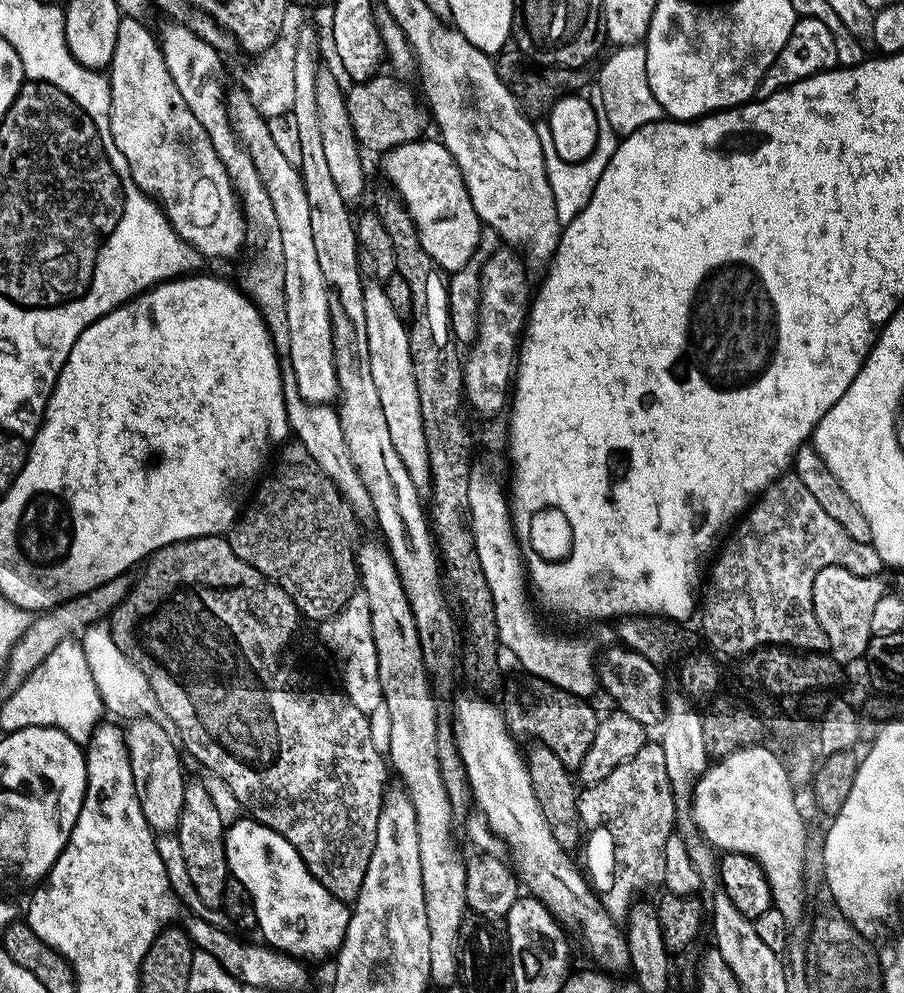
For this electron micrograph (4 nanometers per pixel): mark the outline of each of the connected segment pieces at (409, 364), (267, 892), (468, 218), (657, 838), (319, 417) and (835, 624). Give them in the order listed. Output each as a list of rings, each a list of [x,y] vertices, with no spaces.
[[[367,279],[363,286],[363,305],[366,315],[367,346],[370,355],[370,374],[385,411],[386,426],[389,427],[390,440],[402,464],[406,466],[415,490],[421,496],[431,493],[432,472],[429,470],[429,456],[426,450],[425,426],[419,405],[417,383],[414,379],[413,358],[407,325],[394,310],[390,298],[386,297],[383,283]]]
[[[241,818],[229,825],[224,833],[224,849],[226,850],[229,875],[238,880],[250,894],[254,904],[254,914],[258,918],[265,940],[274,948],[292,956],[324,956],[333,955],[345,940],[349,928],[351,907],[330,894],[328,890],[312,874],[308,867],[290,846],[282,834],[270,830],[270,826],[259,824],[251,818]]]
[[[433,138],[403,143],[389,150],[383,155],[382,168],[385,176],[394,184],[394,190],[407,206],[408,213],[414,218],[415,228],[418,230],[419,241],[430,258],[447,273],[459,272],[468,263],[471,263],[473,254],[483,232],[483,224],[470,202],[469,191],[466,190],[465,179],[462,172],[454,162],[453,155],[446,150],[443,141]]]
[[[660,743],[644,744],[642,750],[634,754],[634,758],[622,762],[618,770],[612,771],[610,778],[602,778],[602,782],[587,785],[579,793],[579,797],[578,814],[586,833],[586,843],[583,845],[584,864],[588,867],[586,876],[595,895],[600,898],[621,896],[622,899],[631,901],[632,895],[644,892],[642,885],[663,885],[666,874],[666,842],[670,842],[674,834],[675,828],[672,827],[676,824],[678,801],[672,790],[670,774],[666,774],[666,754]]]
[[[290,370],[284,372],[284,401],[288,411],[288,427],[294,433],[298,443],[306,446],[306,450],[310,450],[310,458],[314,458],[314,462],[318,462],[318,466],[326,470],[328,477],[335,482],[336,489],[348,501],[349,508],[357,513],[371,513],[372,495],[360,477],[354,458],[350,456],[350,450],[346,446],[346,434],[342,434],[339,411],[326,404],[306,403],[296,385],[295,374]]]
[[[843,564],[826,566],[818,570],[814,578],[812,609],[828,639],[830,655],[845,666],[865,655],[866,648],[862,641],[867,642],[873,637],[874,606],[878,606],[878,598],[886,594],[882,581],[880,576],[862,576],[859,571]]]

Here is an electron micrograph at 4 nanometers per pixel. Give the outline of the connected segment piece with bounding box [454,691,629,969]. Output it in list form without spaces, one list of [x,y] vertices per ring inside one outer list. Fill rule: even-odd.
[[[464,692],[457,698],[454,724],[460,760],[464,763],[464,773],[468,775],[471,799],[480,807],[477,808],[479,815],[484,817],[495,836],[520,855],[519,871],[522,876],[524,871],[530,887],[540,888],[539,895],[545,904],[554,906],[555,915],[565,921],[577,920],[580,923],[584,944],[592,951],[593,958],[612,968],[627,969],[628,938],[621,925],[619,928],[612,921],[611,914],[600,908],[601,901],[586,887],[581,873],[580,877],[576,872],[564,872],[568,868],[564,861],[565,849],[557,844],[550,822],[546,822],[542,815],[538,794],[534,794],[534,786],[530,782],[528,761],[522,748],[516,745],[519,744],[517,737],[509,732],[503,711],[488,701],[491,699],[472,692]]]

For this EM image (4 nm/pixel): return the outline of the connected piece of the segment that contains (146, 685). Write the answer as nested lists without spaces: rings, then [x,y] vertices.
[[[101,622],[84,629],[82,643],[86,663],[90,665],[90,674],[94,677],[94,686],[98,686],[98,694],[109,713],[113,712],[116,716],[125,715],[124,717],[127,717],[129,708],[132,714],[139,714],[144,718],[158,721],[165,719],[164,711],[158,706],[158,698],[154,698],[154,690],[150,690],[150,682],[146,678],[146,674],[118,648],[111,623]]]

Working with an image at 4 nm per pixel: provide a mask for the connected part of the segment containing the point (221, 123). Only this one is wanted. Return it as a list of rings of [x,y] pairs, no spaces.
[[[179,22],[169,23],[164,36],[159,37],[160,48],[164,51],[164,61],[170,70],[170,78],[174,78],[174,86],[178,86],[178,94],[190,106],[190,114],[198,118],[202,130],[210,134],[210,142],[218,158],[222,158],[222,166],[226,166],[226,174],[230,174],[232,189],[240,199],[240,208],[244,211],[244,223],[248,226],[247,243],[253,248],[248,265],[240,272],[239,287],[255,302],[256,308],[266,322],[272,341],[276,343],[277,353],[288,351],[288,327],[286,326],[286,302],[284,301],[284,259],[282,258],[282,233],[278,231],[278,217],[274,214],[274,205],[270,203],[270,194],[262,184],[262,174],[258,174],[258,166],[254,166],[254,158],[244,149],[243,142],[232,125],[228,113],[226,88],[220,85],[220,76],[216,71],[220,68],[221,53],[214,46],[202,42],[198,34]]]

